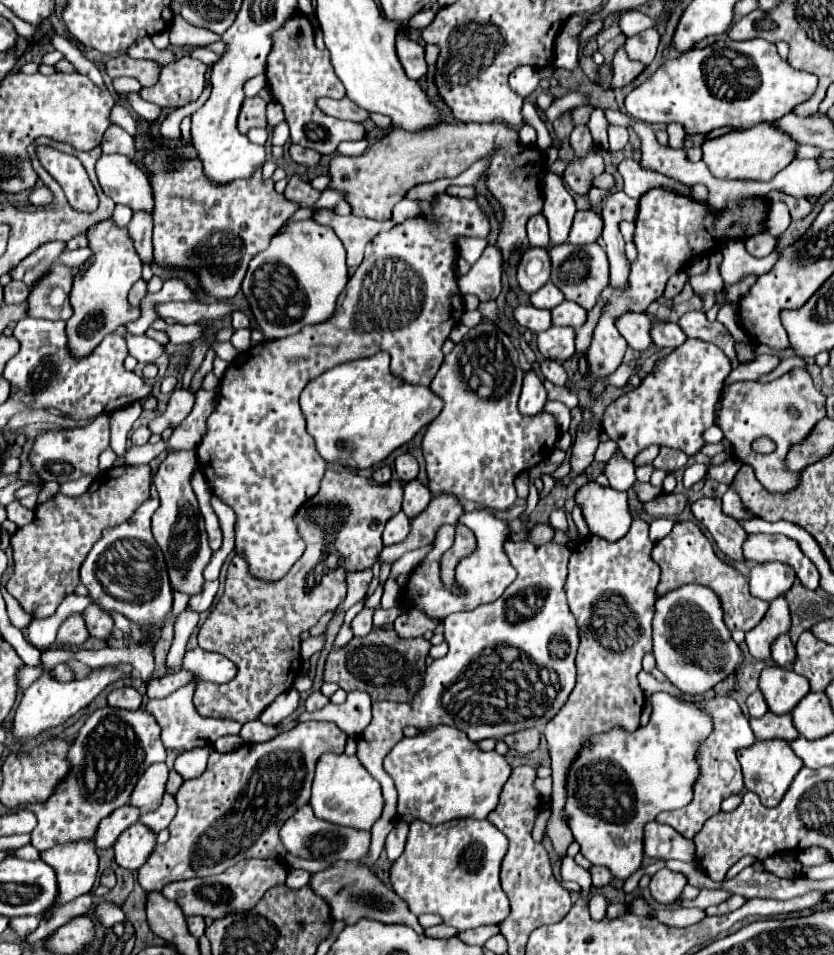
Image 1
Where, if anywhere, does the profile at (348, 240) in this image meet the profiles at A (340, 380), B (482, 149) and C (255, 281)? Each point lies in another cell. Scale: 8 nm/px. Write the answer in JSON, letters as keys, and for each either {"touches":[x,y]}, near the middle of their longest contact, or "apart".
{"A":"apart","B":{"touches":[370,218]},"C":{"touches":[332,229]}}

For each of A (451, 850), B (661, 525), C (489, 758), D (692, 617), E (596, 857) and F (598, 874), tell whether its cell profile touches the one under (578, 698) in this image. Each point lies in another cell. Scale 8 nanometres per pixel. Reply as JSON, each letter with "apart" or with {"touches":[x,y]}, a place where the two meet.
{"A":"apart","B":{"touches":[649,534]},"C":"apart","D":{"touches":[651,623]},"E":{"touches":[587,745]},"F":"apart"}

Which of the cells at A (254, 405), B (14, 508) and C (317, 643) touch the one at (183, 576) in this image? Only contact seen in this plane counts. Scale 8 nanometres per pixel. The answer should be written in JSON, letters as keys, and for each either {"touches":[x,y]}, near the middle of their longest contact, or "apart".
{"A":{"touches":[196,459]},"B":"apart","C":"apart"}

